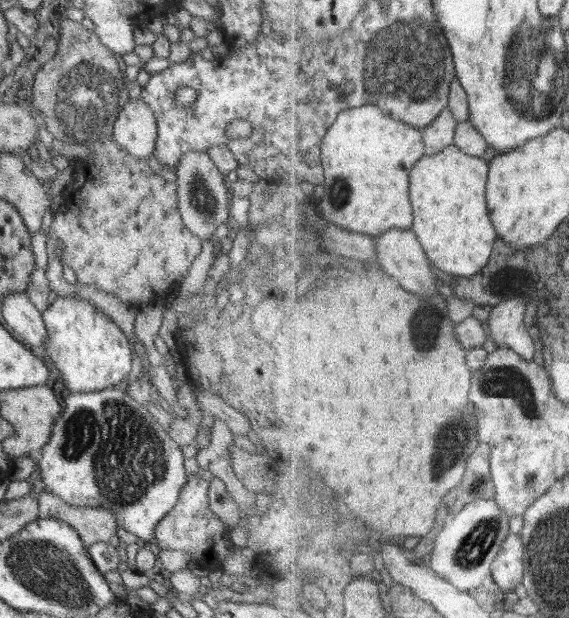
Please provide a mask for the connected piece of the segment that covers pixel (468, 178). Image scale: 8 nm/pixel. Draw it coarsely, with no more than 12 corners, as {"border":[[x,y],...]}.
{"border":[[457,144],[412,171],[431,260],[474,276],[501,232],[492,161]]}

